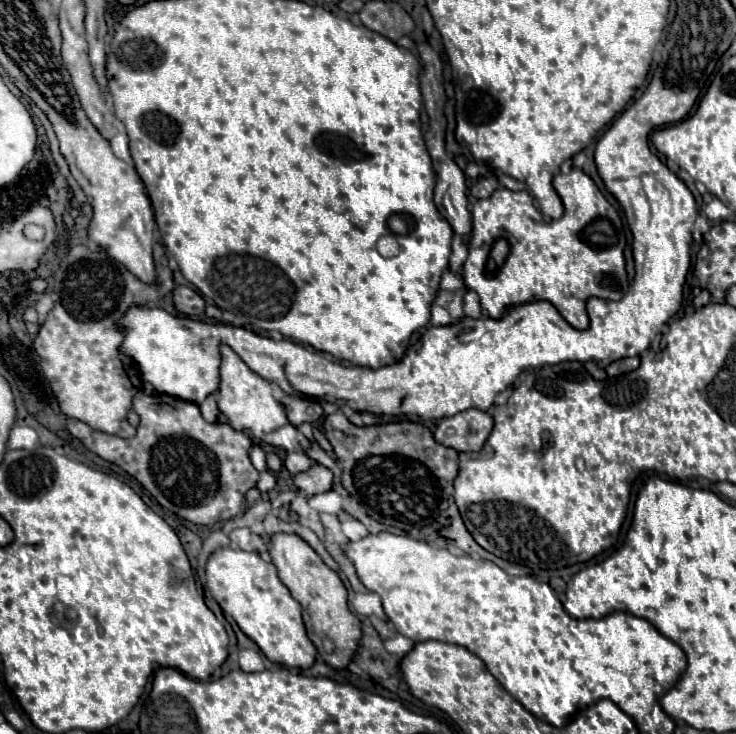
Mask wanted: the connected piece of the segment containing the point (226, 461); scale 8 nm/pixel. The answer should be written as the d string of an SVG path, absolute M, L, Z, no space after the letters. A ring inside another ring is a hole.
M138 392L132 400L132 410L140 416L136 436L132 438L118 438L112 434L98 432L74 418L68 418L66 426L70 434L78 438L90 452L98 454L100 458L120 466L124 472L134 476L158 500L160 506L164 506L166 510L174 512L184 520L190 520L194 524L216 524L222 520L230 520L244 510L244 494L258 482L258 470L252 466L248 456L250 448L254 446L254 440L248 434L236 432L228 424L210 424L202 418L198 404L168 394L162 394L160 400L156 394L148 396L144 392Z

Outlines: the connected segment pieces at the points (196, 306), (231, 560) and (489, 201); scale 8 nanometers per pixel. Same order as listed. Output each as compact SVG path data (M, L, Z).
M176 286L172 294L174 294L174 304L180 312L184 312L188 316L204 314L204 298L198 292L194 292L192 288Z
M230 546L218 548L210 554L206 564L206 586L224 614L236 620L240 630L260 646L270 662L300 670L314 664L316 648L306 634L302 606L280 582L274 564L264 562L256 552L234 550Z
M572 168L570 174L554 176L554 188L564 202L564 216L558 220L544 218L526 190L512 192L498 188L492 196L474 204L472 236L468 240L468 258L462 268L462 278L466 290L474 290L478 294L484 316L498 320L506 308L534 300L546 300L556 306L556 310L572 328L586 330L588 298L596 296L604 300L620 300L626 294L630 286L624 270L626 236L616 208L600 194L596 184L580 168Z

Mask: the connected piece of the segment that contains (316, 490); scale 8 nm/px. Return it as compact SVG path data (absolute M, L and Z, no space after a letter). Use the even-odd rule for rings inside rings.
M312 464L306 472L294 474L294 486L306 494L320 494L332 488L332 472L322 464Z

